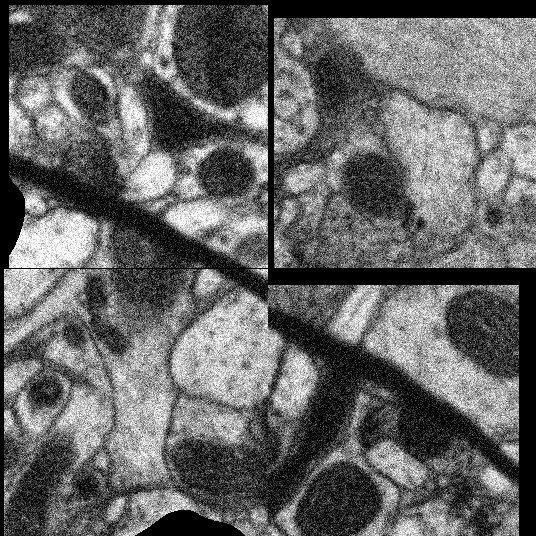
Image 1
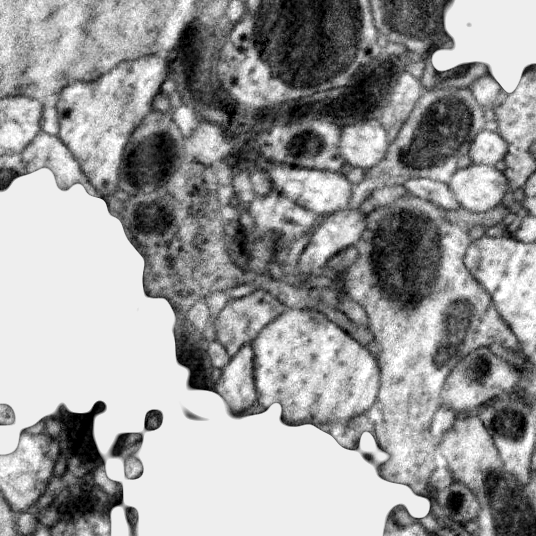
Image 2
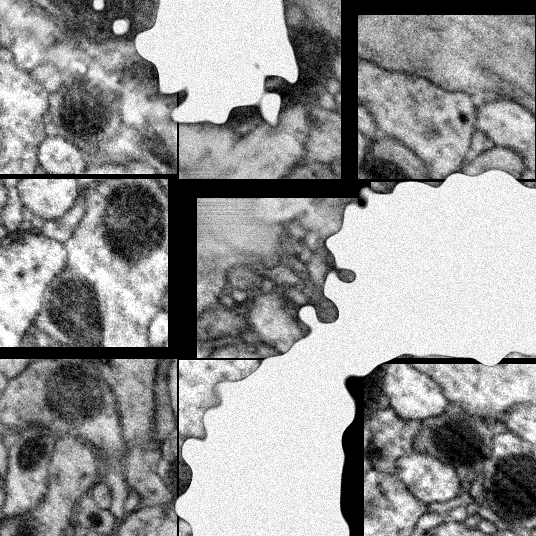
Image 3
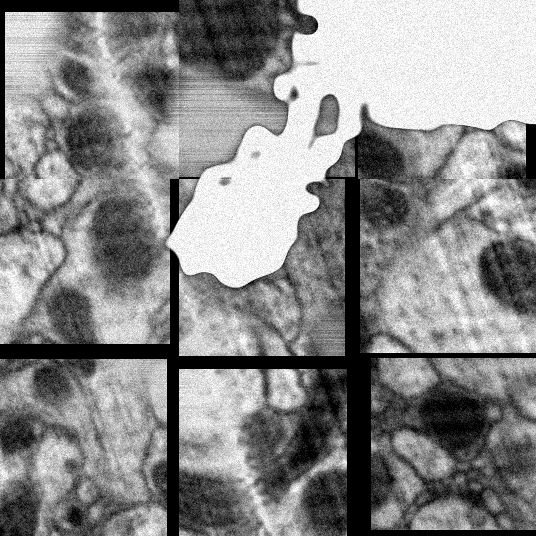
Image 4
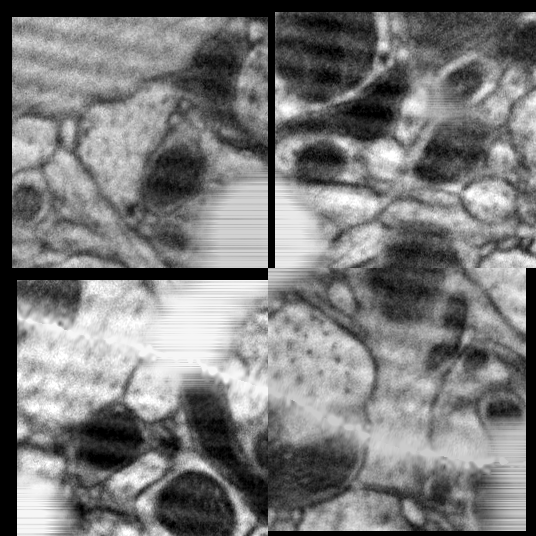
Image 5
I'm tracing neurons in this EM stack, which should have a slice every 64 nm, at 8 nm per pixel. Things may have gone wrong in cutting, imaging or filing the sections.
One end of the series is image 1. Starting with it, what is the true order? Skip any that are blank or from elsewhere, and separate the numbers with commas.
1, 5, 2, 4, 3

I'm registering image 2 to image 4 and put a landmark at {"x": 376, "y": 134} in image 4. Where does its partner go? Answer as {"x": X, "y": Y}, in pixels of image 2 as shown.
{"x": 147, "y": 141}

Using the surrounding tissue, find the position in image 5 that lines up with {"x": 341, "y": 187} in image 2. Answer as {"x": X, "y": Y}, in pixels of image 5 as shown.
{"x": 355, "y": 200}

